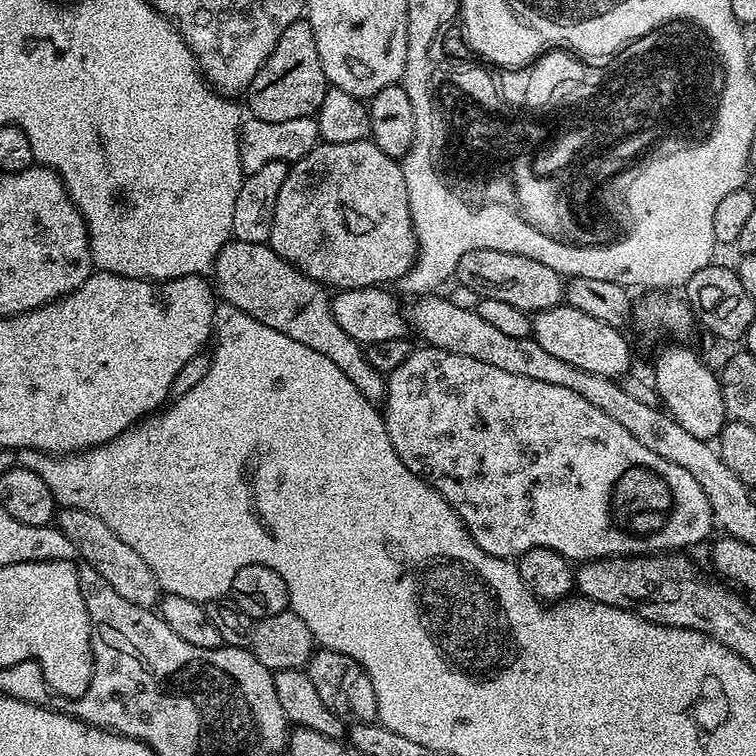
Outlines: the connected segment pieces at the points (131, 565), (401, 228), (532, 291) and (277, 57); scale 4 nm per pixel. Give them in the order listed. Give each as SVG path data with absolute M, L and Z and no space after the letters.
M64 506L57 511L54 524L62 534L66 534L66 538L70 538L77 557L98 570L98 574L102 574L102 578L106 578L116 593L126 598L126 602L134 602L134 606L143 608L152 608L157 603L162 585L154 578L154 570L150 570L145 560L131 546L126 546L126 542L122 542L122 538L118 538L118 534L114 534L106 522L102 522L102 518L81 508Z
M371 139L317 144L310 154L289 167L286 182L278 190L278 206L274 206L274 226L270 226L268 243L302 274L332 290L374 288L391 285L391 280L399 282L416 263L418 251L401 161L382 154Z
M470 250L470 254L458 262L455 279L460 280L462 287L469 288L473 297L498 298L529 314L553 308L566 300L565 277L550 270L550 266L542 266L542 262L534 262L534 258L510 254L506 250Z
M306 18L290 22L286 26L282 38L278 38L278 46L274 46L274 54L266 58L262 70L248 84L248 108L251 119L262 122L290 122L290 118L315 117L316 111L322 106L322 98L326 98L330 85L326 74L322 70L322 58L318 58L318 46L314 42L314 30Z

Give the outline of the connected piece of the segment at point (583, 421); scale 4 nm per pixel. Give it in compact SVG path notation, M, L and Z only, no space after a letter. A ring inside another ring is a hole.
M416 346L413 347L412 352L406 358L406 362L402 362L402 366L398 366L393 372L387 373L382 415L386 434L390 434L390 442L394 442L394 450L401 462L410 470L414 470L414 474L418 474L430 486L434 486L434 490L438 490L442 494L442 498L446 498L446 502L450 502L450 506L459 514L465 528L468 529L468 533L474 538L474 542L478 546L482 546L482 550L486 550L486 554L491 556L497 556L503 560L512 560L519 558L524 552L530 551L532 548L549 548L564 556L569 562L595 562L613 556L672 554L677 550L688 550L684 548L692 548L695 544L702 543L711 532L714 532L712 507L706 498L706 494L702 494L702 486L698 486L698 482L694 482L694 474L686 474L686 470L682 470L682 466L674 466L674 462L666 462L666 458L654 454L654 450L646 450L646 446L642 446L642 442L638 442L638 438L634 438L634 434L630 434L630 430L618 426L618 422L614 422L614 418L602 414L602 410L598 410L598 406L590 406L590 402L586 402L586 398L582 398L582 394L574 394L574 390L566 390L566 386L550 386L550 382L534 382L534 378L522 378L522 374L510 374L506 370L498 370L498 366L490 366L490 362L478 362L478 358L466 358L462 354L450 354L441 348Z

